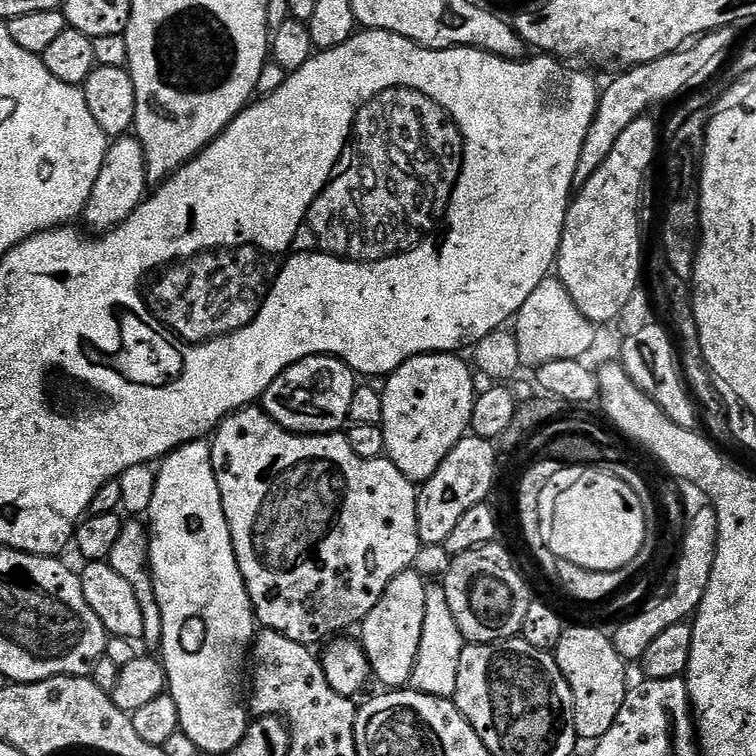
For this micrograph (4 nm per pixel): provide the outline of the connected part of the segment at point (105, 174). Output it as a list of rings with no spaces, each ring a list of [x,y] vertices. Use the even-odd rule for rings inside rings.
[[[132,134],[113,139],[106,150],[105,161],[102,162],[97,181],[90,192],[89,201],[85,204],[82,220],[89,224],[87,227],[93,233],[103,234],[110,228],[118,227],[126,218],[130,218],[130,214],[134,214],[136,207],[149,192],[146,154],[140,141]]]

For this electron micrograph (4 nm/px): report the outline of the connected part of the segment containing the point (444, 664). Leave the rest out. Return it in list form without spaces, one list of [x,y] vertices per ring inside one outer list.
[[[426,583],[426,618],[422,621],[422,642],[418,642],[418,658],[414,662],[410,681],[411,691],[430,694],[443,700],[455,697],[458,662],[462,658],[465,643],[462,630],[458,630],[458,622],[454,622],[443,583]]]

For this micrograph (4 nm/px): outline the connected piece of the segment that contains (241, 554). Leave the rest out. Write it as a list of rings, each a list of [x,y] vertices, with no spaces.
[[[249,406],[247,408],[239,408],[236,412],[231,412],[219,426],[214,429],[214,435],[210,440],[212,446],[212,465],[214,466],[214,474],[218,478],[218,494],[222,494],[222,510],[226,514],[226,522],[230,526],[230,534],[232,535],[232,545],[234,546],[234,554],[238,562],[238,570],[244,579],[246,590],[250,594],[250,602],[252,609],[256,611],[256,619],[261,629],[270,632],[282,632],[286,638],[290,638],[290,642],[298,642],[309,646],[320,646],[325,642],[339,637],[347,628],[355,629],[366,618],[366,614],[370,614],[370,610],[374,610],[374,606],[378,606],[378,598],[382,598],[382,594],[386,590],[386,586],[390,586],[390,582],[394,582],[394,578],[398,578],[398,574],[409,571],[415,565],[418,554],[421,550],[421,542],[418,538],[418,518],[416,517],[416,493],[417,485],[413,481],[406,478],[406,474],[402,474],[402,470],[398,470],[398,466],[394,466],[392,461],[387,458],[379,460],[367,460],[366,458],[358,458],[358,454],[354,454],[353,448],[350,446],[347,435],[343,431],[327,432],[321,436],[305,436],[298,432],[287,432],[282,426],[278,426],[278,422],[274,422],[274,418],[270,418],[268,413],[260,406]]]

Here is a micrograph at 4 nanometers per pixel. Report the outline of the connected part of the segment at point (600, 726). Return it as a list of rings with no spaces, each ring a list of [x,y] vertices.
[[[565,627],[554,655],[574,698],[574,726],[581,741],[598,742],[614,726],[622,702],[630,687],[626,662],[614,650],[614,642],[607,631],[600,628]]]

